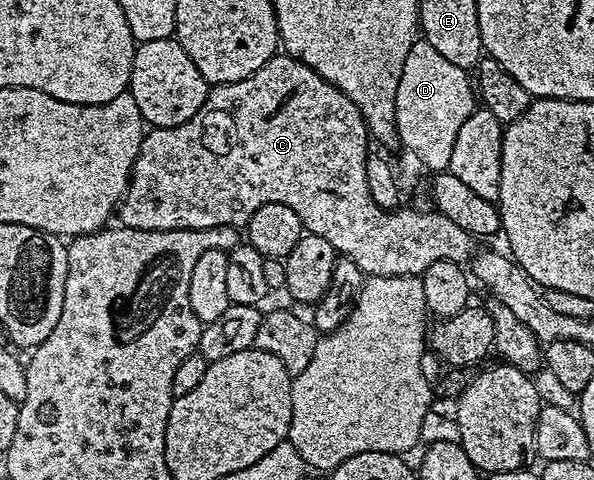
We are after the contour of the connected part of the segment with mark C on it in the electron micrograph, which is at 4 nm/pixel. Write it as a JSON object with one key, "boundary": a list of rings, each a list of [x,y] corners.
{"boundary":[[[275,56],[264,64],[264,68],[256,68],[252,76],[235,82],[223,82],[215,85],[207,93],[204,104],[188,120],[179,126],[159,126],[150,128],[143,133],[140,152],[136,156],[136,164],[130,173],[130,183],[126,189],[126,195],[122,197],[116,211],[119,223],[128,228],[137,230],[203,230],[204,228],[216,228],[217,226],[245,227],[250,217],[256,212],[256,208],[264,208],[264,204],[288,204],[296,216],[300,216],[302,228],[305,233],[324,236],[328,244],[332,244],[335,255],[352,260],[362,273],[371,278],[380,276],[408,276],[409,274],[420,276],[428,268],[428,264],[436,264],[436,260],[452,260],[465,263],[471,253],[470,242],[472,236],[464,232],[452,220],[437,212],[425,214],[422,210],[381,210],[372,200],[372,192],[368,192],[368,176],[366,175],[366,159],[368,157],[368,131],[362,113],[344,92],[340,92],[331,82],[323,80],[312,68],[308,68],[303,62],[289,56]]]}

